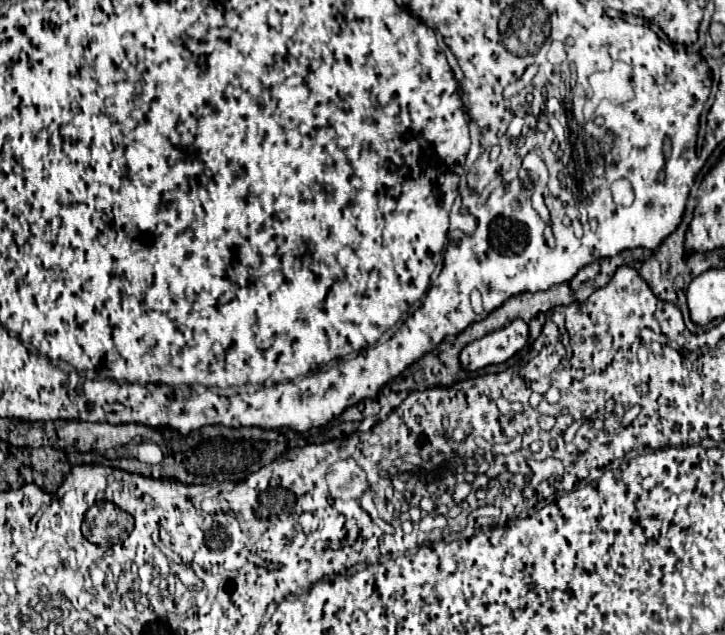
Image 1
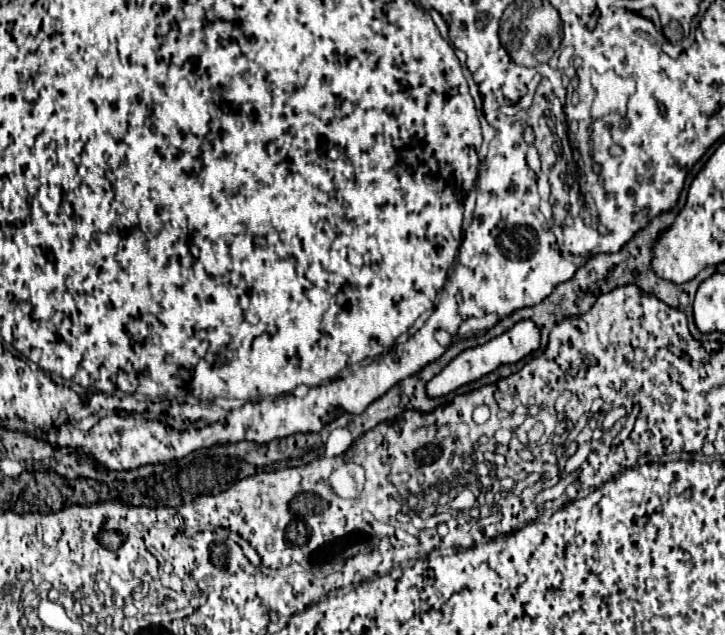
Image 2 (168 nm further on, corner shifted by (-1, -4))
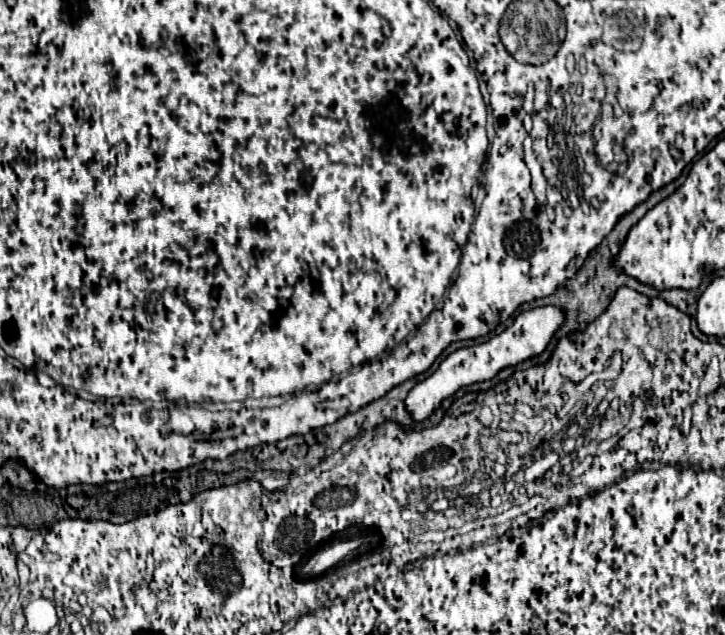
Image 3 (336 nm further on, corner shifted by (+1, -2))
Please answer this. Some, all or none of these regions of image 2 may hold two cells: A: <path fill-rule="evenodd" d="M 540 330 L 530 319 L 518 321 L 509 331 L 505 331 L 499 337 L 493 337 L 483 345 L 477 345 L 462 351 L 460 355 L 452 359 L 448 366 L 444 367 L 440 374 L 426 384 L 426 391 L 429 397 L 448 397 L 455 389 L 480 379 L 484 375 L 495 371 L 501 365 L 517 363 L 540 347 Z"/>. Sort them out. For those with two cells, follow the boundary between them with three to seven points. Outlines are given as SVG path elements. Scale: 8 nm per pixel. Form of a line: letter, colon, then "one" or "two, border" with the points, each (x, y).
A: one

